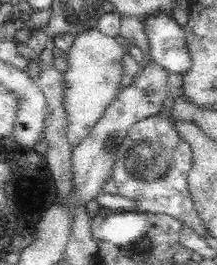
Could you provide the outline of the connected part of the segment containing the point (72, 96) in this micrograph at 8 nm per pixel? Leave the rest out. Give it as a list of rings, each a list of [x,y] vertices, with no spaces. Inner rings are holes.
[[[98,28],[80,32],[74,38],[73,44],[65,52],[68,68],[62,72],[64,80],[63,106],[67,113],[66,137],[69,144],[77,146],[97,121],[105,114],[115,96],[120,93],[119,86],[123,80],[123,56],[126,47],[121,46],[113,36],[107,36]]]

